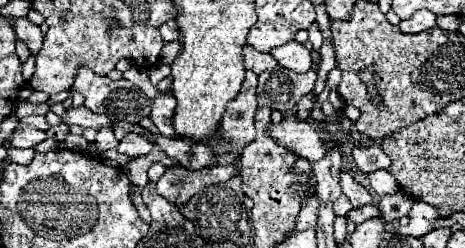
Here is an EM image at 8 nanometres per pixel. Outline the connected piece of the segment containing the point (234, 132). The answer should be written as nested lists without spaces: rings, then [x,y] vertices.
[[[246,71],[242,91],[232,103],[228,103],[220,123],[218,137],[236,145],[234,153],[240,153],[256,137],[254,115],[248,115],[248,113],[256,113],[258,109],[258,103],[254,97],[256,83],[258,83],[258,75],[254,71]]]

